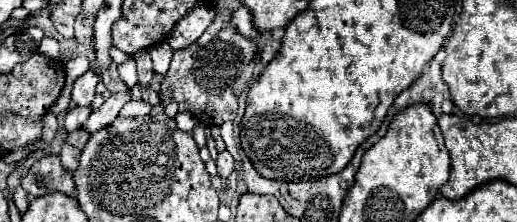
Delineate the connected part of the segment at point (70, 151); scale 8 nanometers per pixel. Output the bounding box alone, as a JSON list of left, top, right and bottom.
[59,142,81,172]

